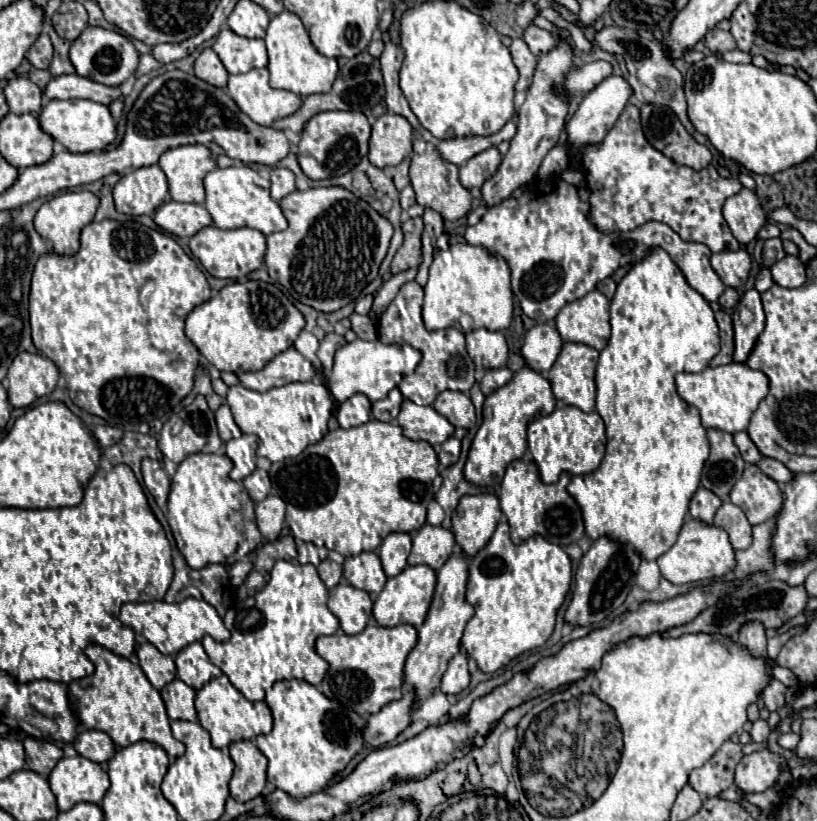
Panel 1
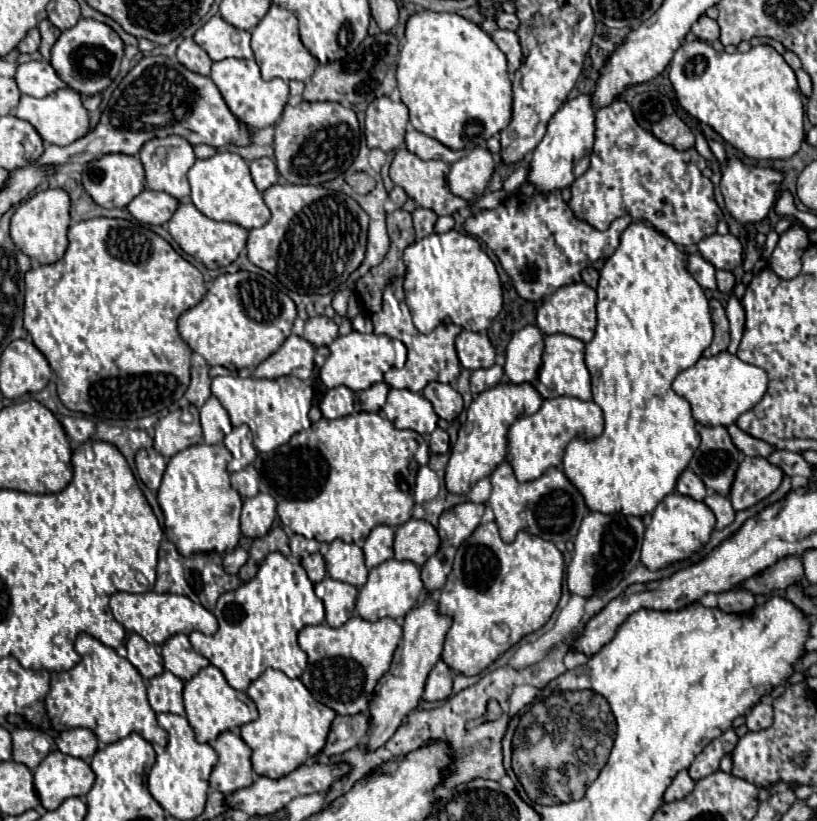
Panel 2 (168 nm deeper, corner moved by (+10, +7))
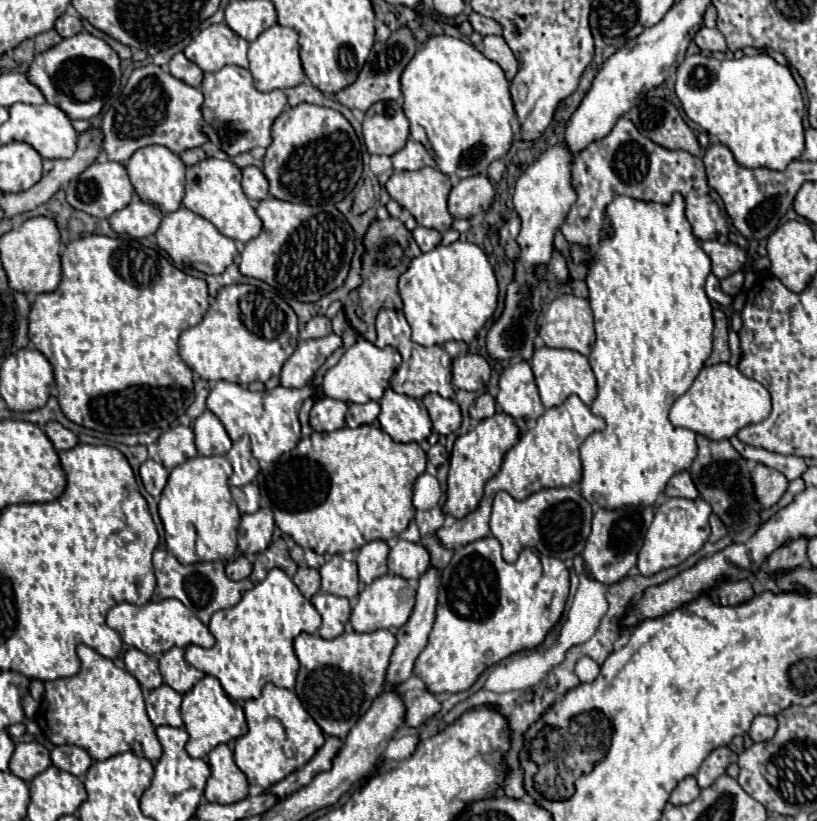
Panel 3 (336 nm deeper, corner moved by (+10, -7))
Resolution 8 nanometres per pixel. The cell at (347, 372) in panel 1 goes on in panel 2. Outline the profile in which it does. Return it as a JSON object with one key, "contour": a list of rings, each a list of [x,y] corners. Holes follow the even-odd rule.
{"contour":[[[350,332],[346,336],[338,336],[328,348],[330,348],[330,356],[320,368],[320,380],[328,388],[346,386],[354,392],[366,390],[372,384],[382,382],[388,370],[403,368],[407,359],[407,348],[401,341],[388,338],[388,336],[376,336],[376,334]]]}

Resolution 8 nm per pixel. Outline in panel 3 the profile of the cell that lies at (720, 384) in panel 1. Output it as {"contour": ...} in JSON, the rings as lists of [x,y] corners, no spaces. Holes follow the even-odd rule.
{"contour":[[[730,364],[704,366],[696,376],[690,390],[676,398],[670,408],[670,422],[674,426],[688,428],[710,440],[732,438],[746,424],[764,420],[770,414],[770,392],[756,380],[746,378],[738,368]]]}

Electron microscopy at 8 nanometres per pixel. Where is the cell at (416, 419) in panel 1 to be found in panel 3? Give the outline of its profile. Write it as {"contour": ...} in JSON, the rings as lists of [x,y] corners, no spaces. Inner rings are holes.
{"contour":[[[386,388],[380,400],[380,408],[380,428],[394,442],[422,442],[430,436],[432,422],[426,408],[422,408],[418,400]]]}

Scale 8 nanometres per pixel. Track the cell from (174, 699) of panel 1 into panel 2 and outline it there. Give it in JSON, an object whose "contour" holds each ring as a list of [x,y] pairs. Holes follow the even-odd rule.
{"contour":[[[162,672],[148,680],[148,700],[156,714],[170,712],[170,714],[184,714],[182,704],[182,688],[184,682],[176,678],[172,672]]]}

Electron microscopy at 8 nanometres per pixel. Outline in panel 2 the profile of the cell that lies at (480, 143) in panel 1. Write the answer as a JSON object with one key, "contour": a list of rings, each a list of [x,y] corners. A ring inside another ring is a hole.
{"contour":[[[416,130],[406,134],[406,148],[422,160],[442,160],[442,162],[448,162],[448,164],[460,160],[466,154],[464,150],[452,150],[452,148],[440,144],[438,140],[430,138],[422,132],[416,132]]]}

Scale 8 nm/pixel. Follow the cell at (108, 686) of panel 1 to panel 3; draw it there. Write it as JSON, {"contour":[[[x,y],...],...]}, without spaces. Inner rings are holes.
{"contour":[[[78,644],[76,652],[78,652],[78,658],[82,660],[82,668],[76,676],[44,682],[46,692],[40,702],[40,716],[36,722],[42,728],[42,732],[46,734],[46,738],[54,746],[62,746],[62,744],[80,746],[94,760],[106,760],[120,752],[134,752],[142,758],[158,760],[162,756],[162,746],[160,746],[154,726],[150,724],[150,718],[146,714],[144,696],[142,696],[142,688],[140,688],[138,680],[134,676],[130,676],[126,670],[118,668],[112,660],[100,656],[96,650],[92,650],[86,644]]]}

